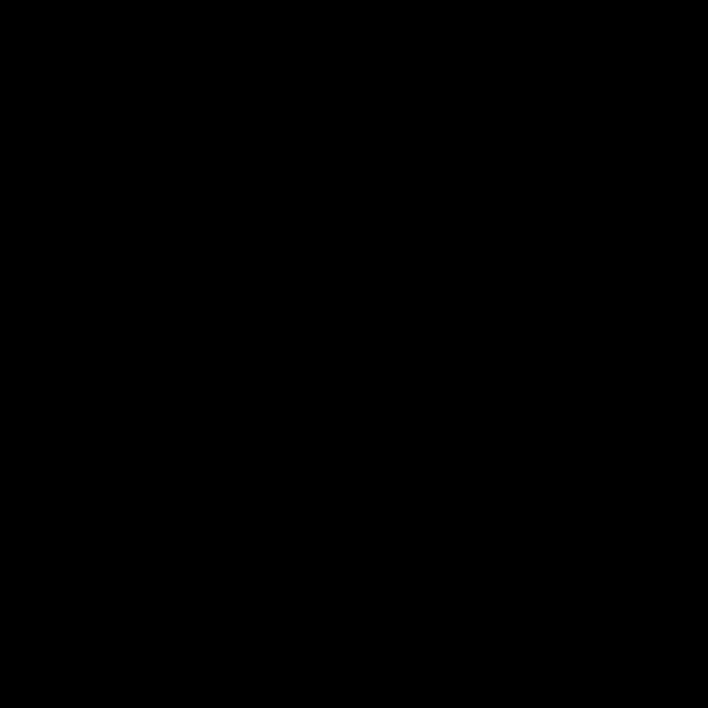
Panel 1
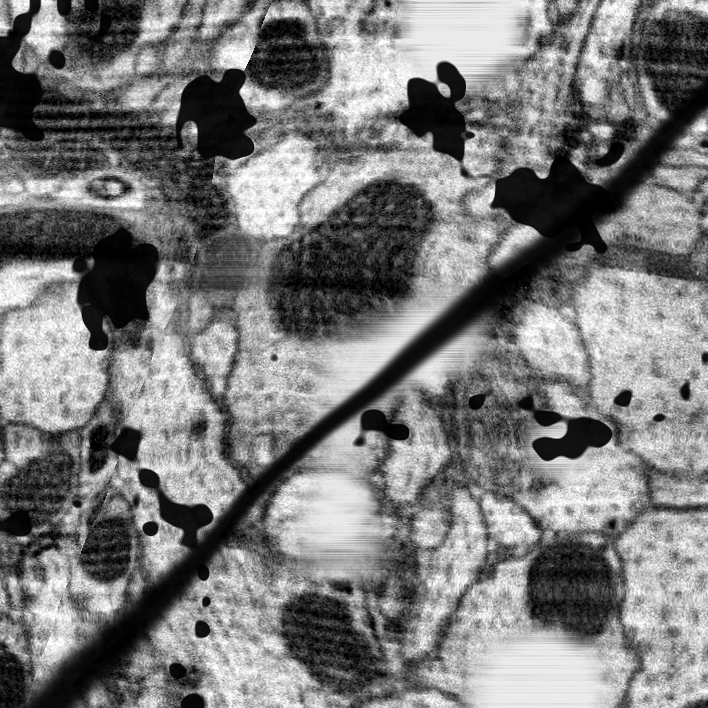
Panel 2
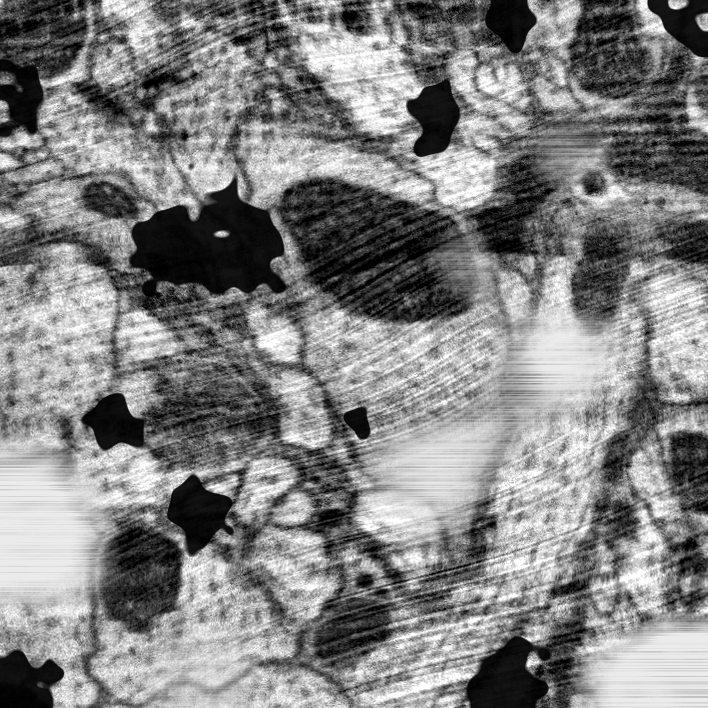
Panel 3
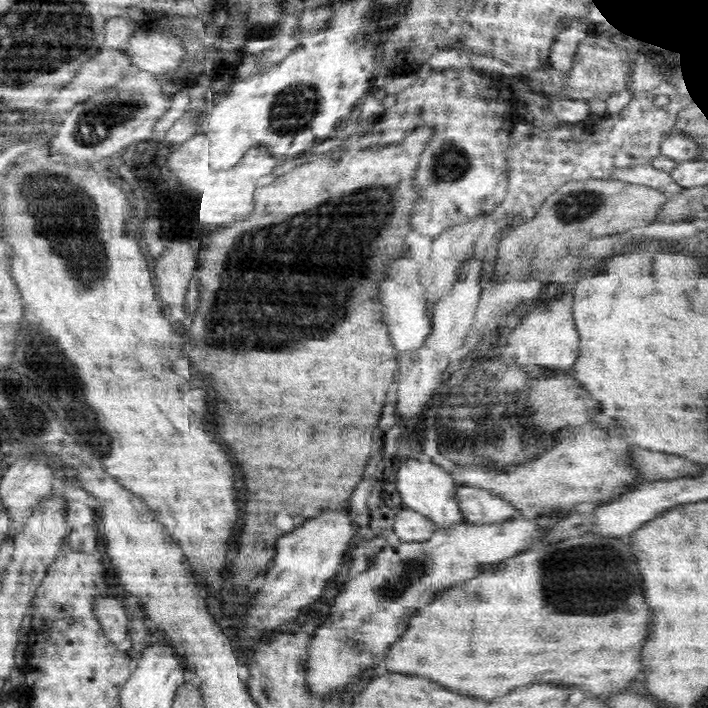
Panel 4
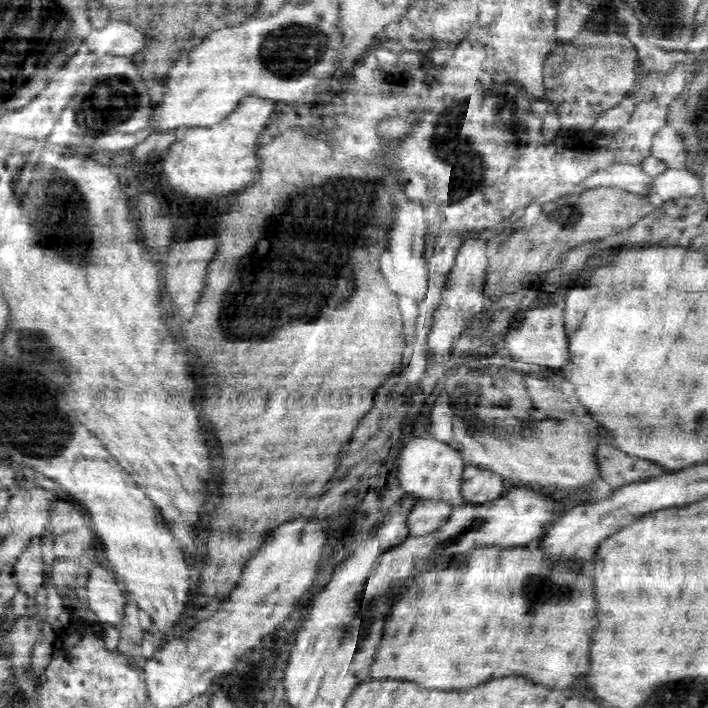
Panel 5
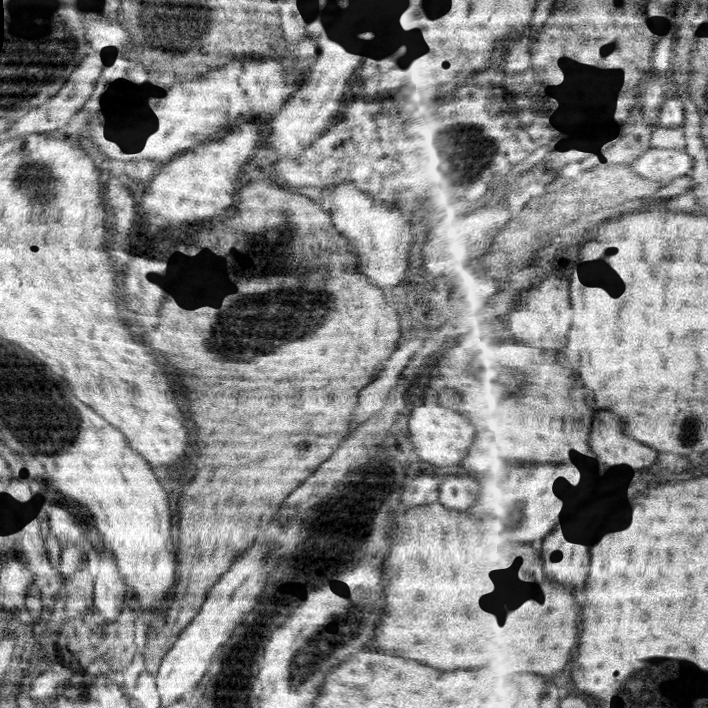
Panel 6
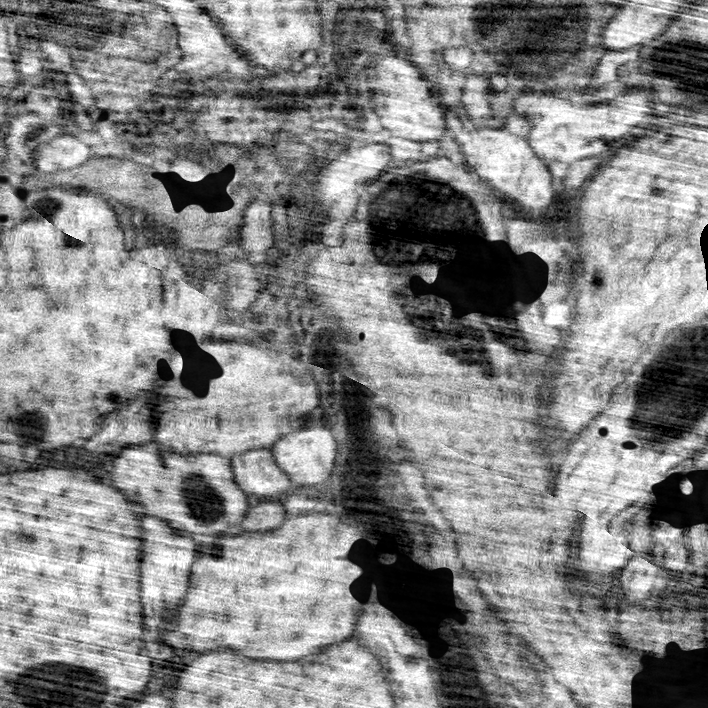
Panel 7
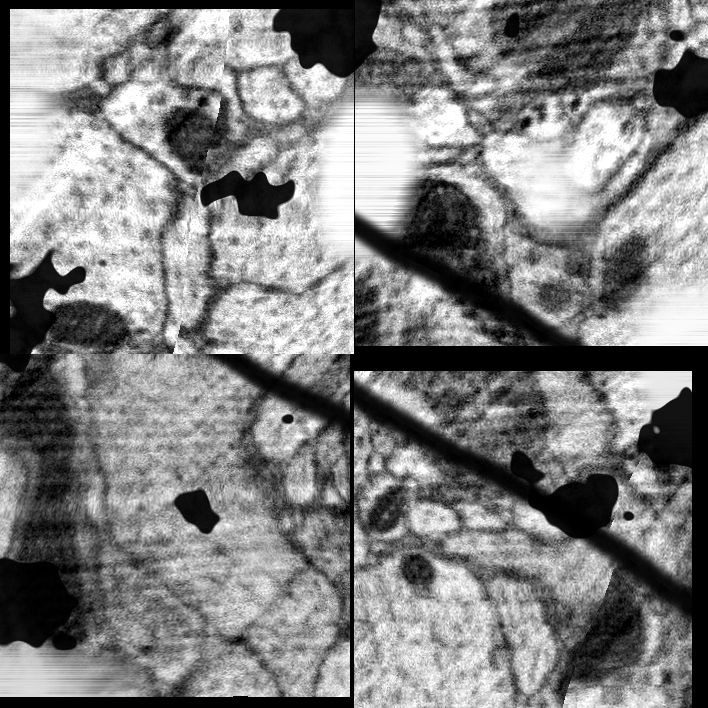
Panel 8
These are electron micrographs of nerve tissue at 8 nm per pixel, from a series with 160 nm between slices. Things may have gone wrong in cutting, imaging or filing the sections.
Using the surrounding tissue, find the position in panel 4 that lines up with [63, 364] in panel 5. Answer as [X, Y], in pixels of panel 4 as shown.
[58, 354]

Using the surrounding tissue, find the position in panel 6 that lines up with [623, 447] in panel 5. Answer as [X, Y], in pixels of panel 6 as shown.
[632, 439]

